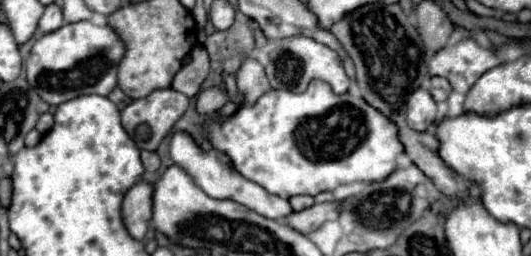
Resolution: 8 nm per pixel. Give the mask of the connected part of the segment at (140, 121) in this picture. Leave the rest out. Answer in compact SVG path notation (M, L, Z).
M159 89L153 91L151 95L143 97L143 99L135 99L133 103L129 103L123 111L121 111L121 121L125 131L129 133L129 137L135 141L135 145L139 149L147 149L147 151L155 151L159 147L159 143L163 141L163 137L173 129L175 121L181 119L181 115L187 111L189 107L189 99L175 91L175 89Z

